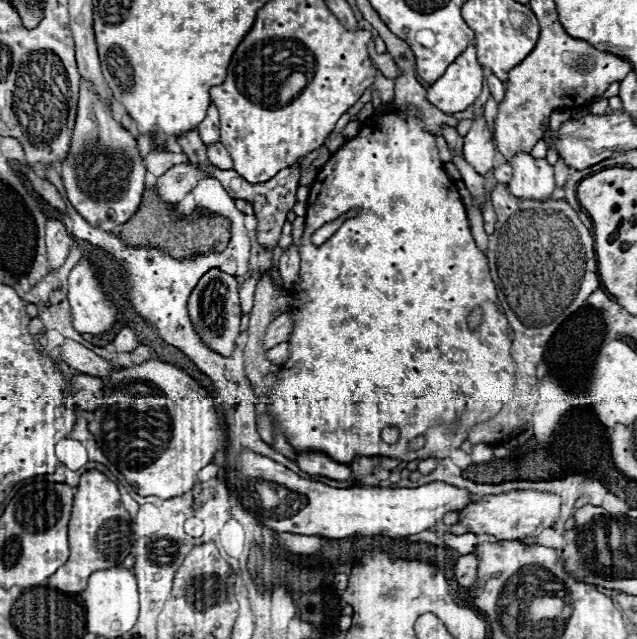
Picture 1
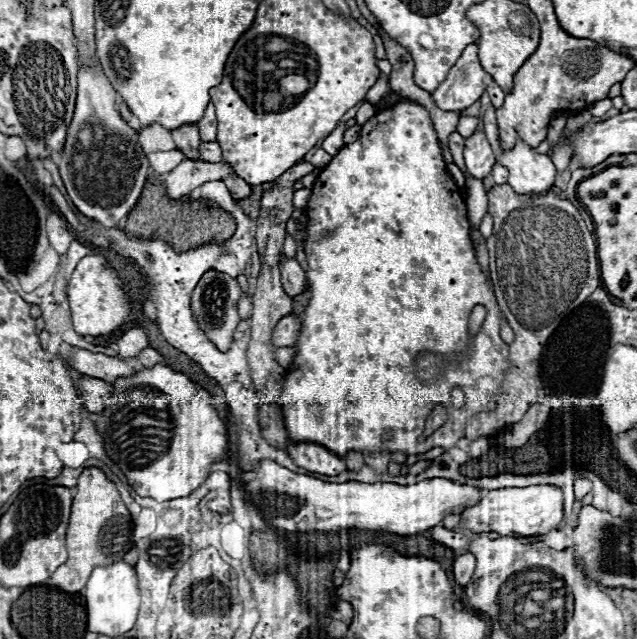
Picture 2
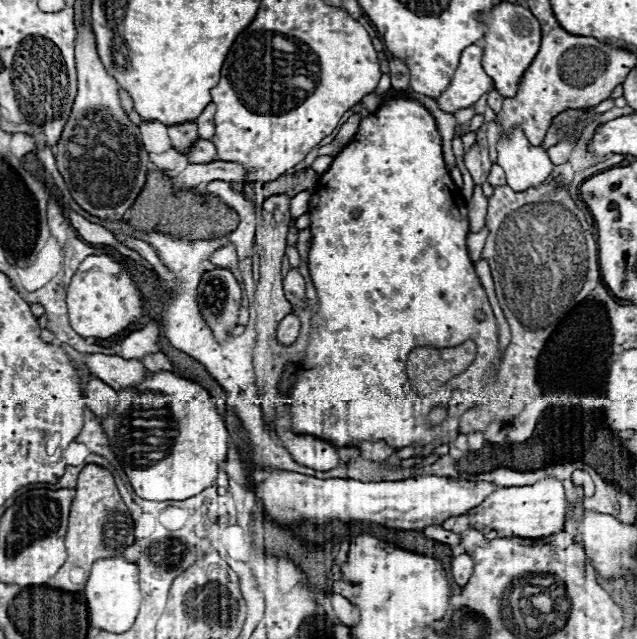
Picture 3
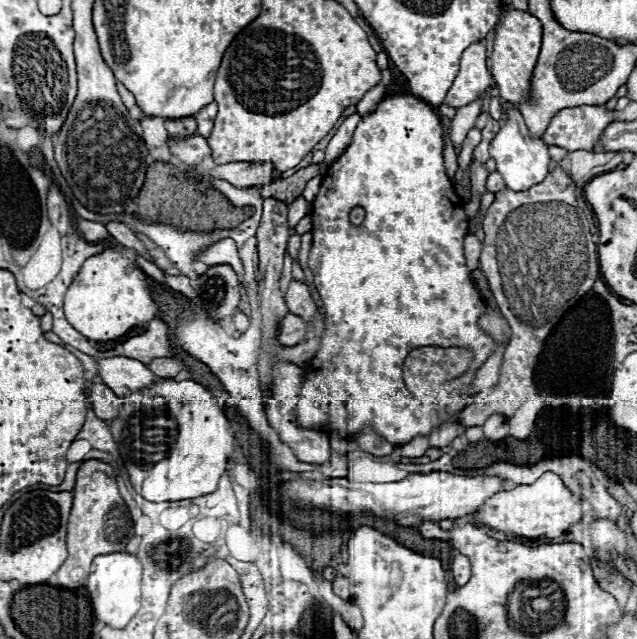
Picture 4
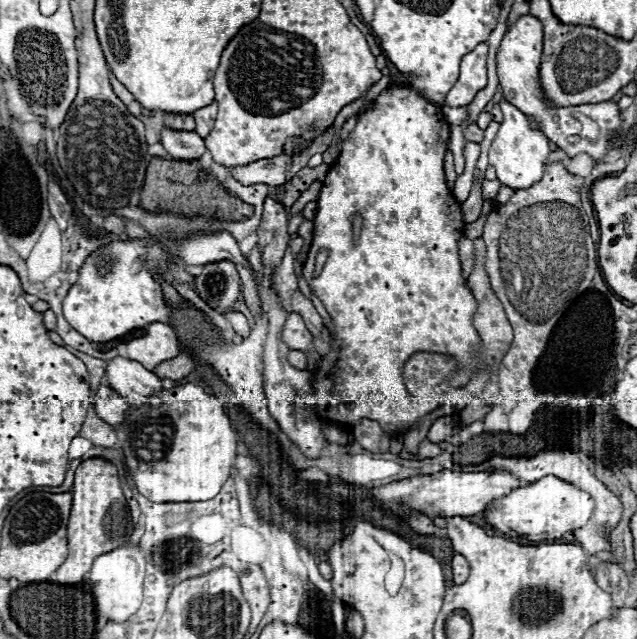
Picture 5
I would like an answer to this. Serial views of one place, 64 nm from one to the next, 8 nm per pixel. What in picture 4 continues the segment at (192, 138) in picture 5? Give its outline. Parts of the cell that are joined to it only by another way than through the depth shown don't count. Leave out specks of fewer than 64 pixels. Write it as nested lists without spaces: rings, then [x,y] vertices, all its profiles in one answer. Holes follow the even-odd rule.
[[[192,134],[192,136],[184,136],[184,138],[168,138],[168,148],[172,152],[172,156],[176,156],[178,160],[186,162],[188,166],[196,166],[200,164],[200,160],[204,156],[210,156],[210,146],[206,142],[206,138]]]

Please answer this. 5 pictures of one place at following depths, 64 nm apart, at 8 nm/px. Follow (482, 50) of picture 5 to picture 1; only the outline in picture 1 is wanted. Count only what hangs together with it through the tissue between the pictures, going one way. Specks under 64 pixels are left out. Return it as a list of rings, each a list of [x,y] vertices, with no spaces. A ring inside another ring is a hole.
[[[470,44],[446,70],[446,74],[428,88],[428,100],[442,112],[454,114],[466,110],[484,84],[484,70],[476,60],[476,48]]]

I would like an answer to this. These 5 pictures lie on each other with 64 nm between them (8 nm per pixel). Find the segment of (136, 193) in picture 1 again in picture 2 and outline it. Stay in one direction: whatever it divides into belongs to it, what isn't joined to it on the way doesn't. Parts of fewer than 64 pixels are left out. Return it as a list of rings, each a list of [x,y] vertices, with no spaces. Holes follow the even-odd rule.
[[[80,64],[78,68],[76,110],[66,132],[58,168],[74,206],[104,228],[122,224],[142,194],[150,164],[140,148],[138,132],[116,110],[116,90],[100,64],[92,68]]]

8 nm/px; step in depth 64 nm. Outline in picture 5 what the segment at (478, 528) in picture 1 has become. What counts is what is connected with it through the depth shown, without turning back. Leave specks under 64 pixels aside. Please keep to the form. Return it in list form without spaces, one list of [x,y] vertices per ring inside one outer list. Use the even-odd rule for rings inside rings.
[[[544,476],[530,486],[516,488],[508,496],[490,502],[490,506],[484,510],[484,516],[486,522],[490,522],[498,532],[510,534],[512,530],[526,540],[554,540],[562,538],[566,532],[582,528],[590,520],[594,508],[596,504],[588,492],[556,476]]]

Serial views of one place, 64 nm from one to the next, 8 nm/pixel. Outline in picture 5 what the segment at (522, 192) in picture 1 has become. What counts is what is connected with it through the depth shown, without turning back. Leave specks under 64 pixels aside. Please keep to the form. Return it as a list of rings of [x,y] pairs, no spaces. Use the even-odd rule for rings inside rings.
[[[502,98],[500,108],[504,112],[504,120],[502,120],[498,136],[490,148],[490,166],[494,166],[496,176],[502,184],[506,184],[514,190],[524,190],[524,188],[530,188],[534,182],[538,182],[544,174],[544,164],[550,154],[548,138],[540,130],[534,130],[530,126],[526,114],[522,114],[506,98]]]

